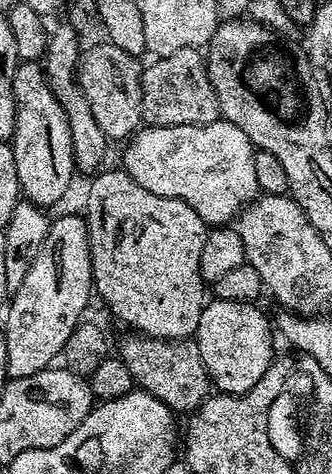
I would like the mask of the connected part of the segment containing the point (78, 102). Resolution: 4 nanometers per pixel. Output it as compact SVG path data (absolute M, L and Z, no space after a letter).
M68 24L57 27L54 25L49 31L49 43L43 59L43 67L46 77L49 79L49 86L53 89L59 104L62 105L67 116L67 123L70 124L73 159L77 170L97 172L103 166L101 161L105 158L107 139L103 128L99 128L99 124L95 124L95 115L91 112L91 104L87 104L87 96L83 96L81 86L77 82L77 67L82 53L80 42L72 28Z

